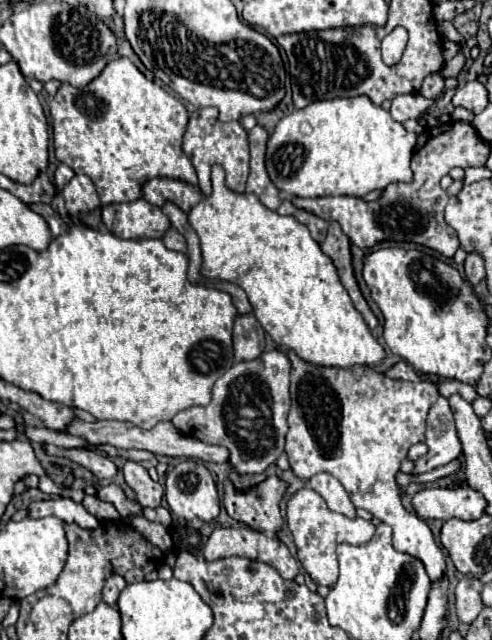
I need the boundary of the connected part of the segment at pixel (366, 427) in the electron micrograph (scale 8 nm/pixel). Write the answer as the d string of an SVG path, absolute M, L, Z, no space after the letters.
M287 351L291 361L291 411L289 411L289 433L285 453L289 457L293 473L309 481L313 475L327 471L341 481L349 493L355 507L367 509L373 517L387 523L393 529L393 547L401 553L409 553L423 561L431 581L437 581L445 575L445 557L437 547L431 529L415 513L407 511L399 497L397 471L401 461L407 455L407 449L415 443L425 441L425 421L431 403L437 401L437 385L431 381L393 381L383 373L377 373L369 367L353 369L335 369L335 367L315 367L301 361L293 351Z

